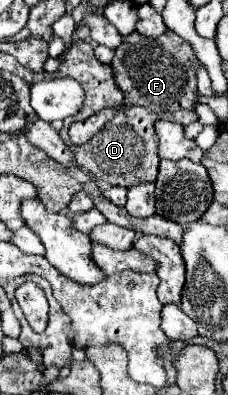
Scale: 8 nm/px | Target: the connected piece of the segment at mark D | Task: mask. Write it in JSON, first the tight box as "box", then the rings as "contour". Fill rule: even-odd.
{"box":[75,106,159,186],"contour":[[[131,106],[121,110],[113,120],[109,120],[93,138],[83,146],[75,146],[77,164],[87,168],[95,178],[109,182],[111,186],[125,186],[137,184],[137,180],[153,182],[159,170],[159,156],[157,156],[157,136],[155,136],[155,120],[159,116],[149,112],[143,106]]]}

